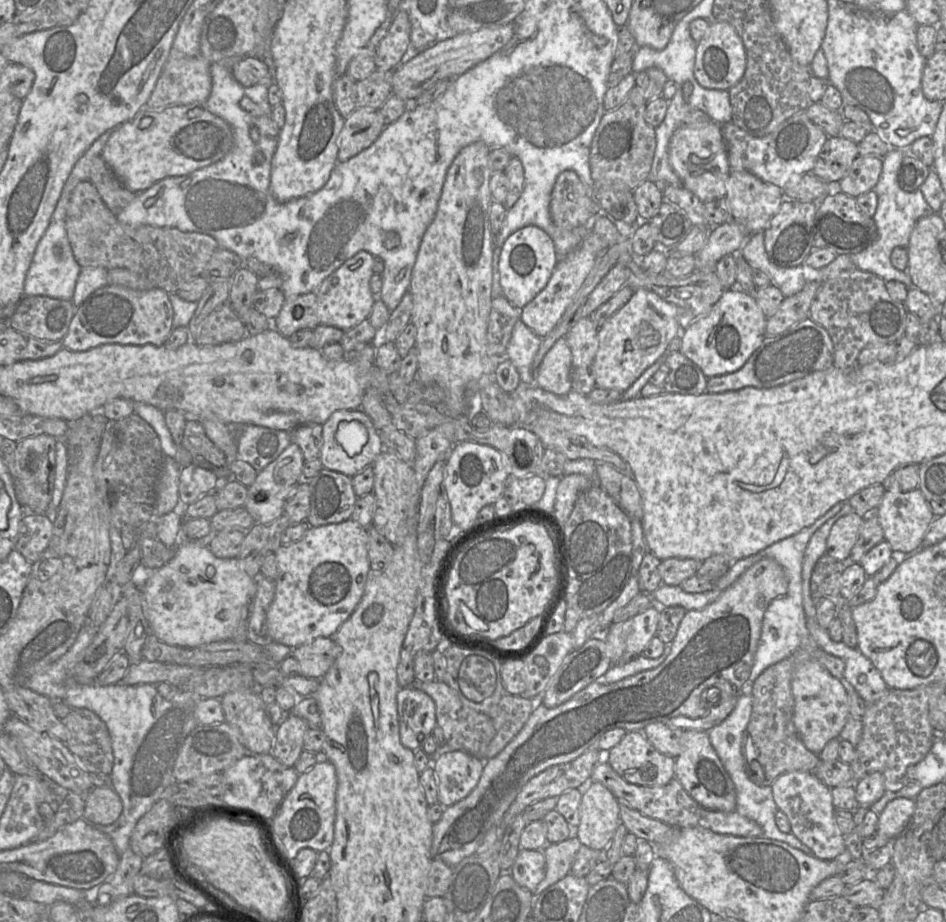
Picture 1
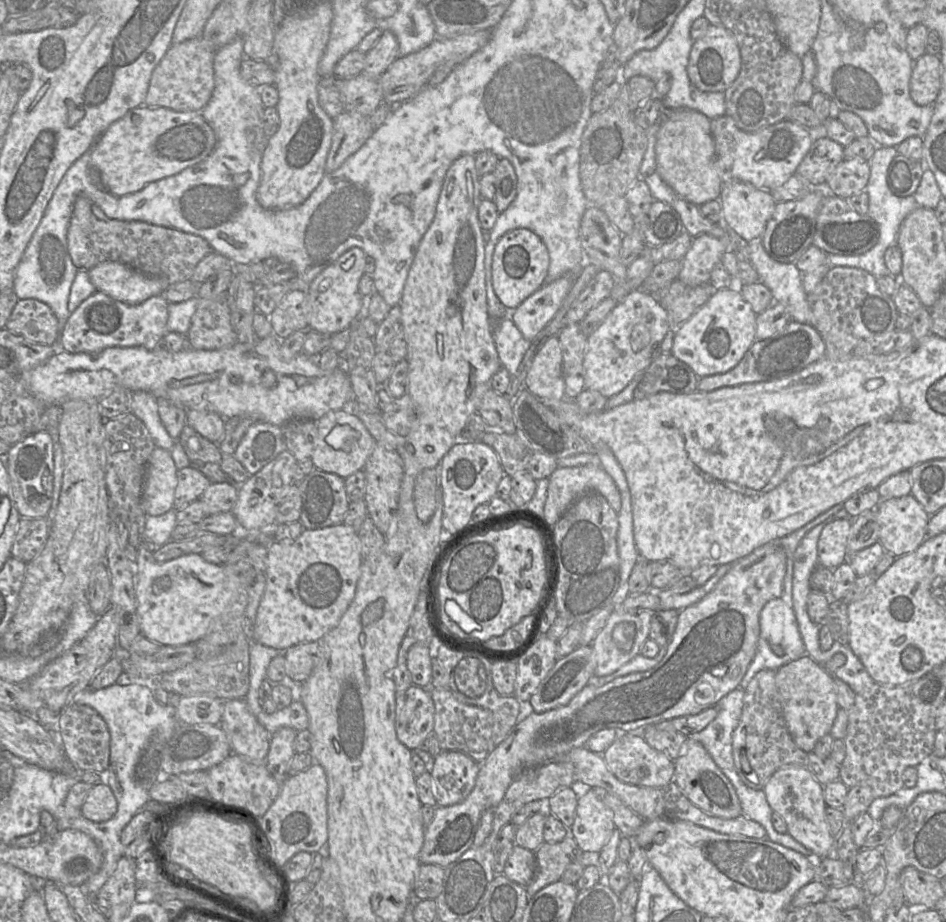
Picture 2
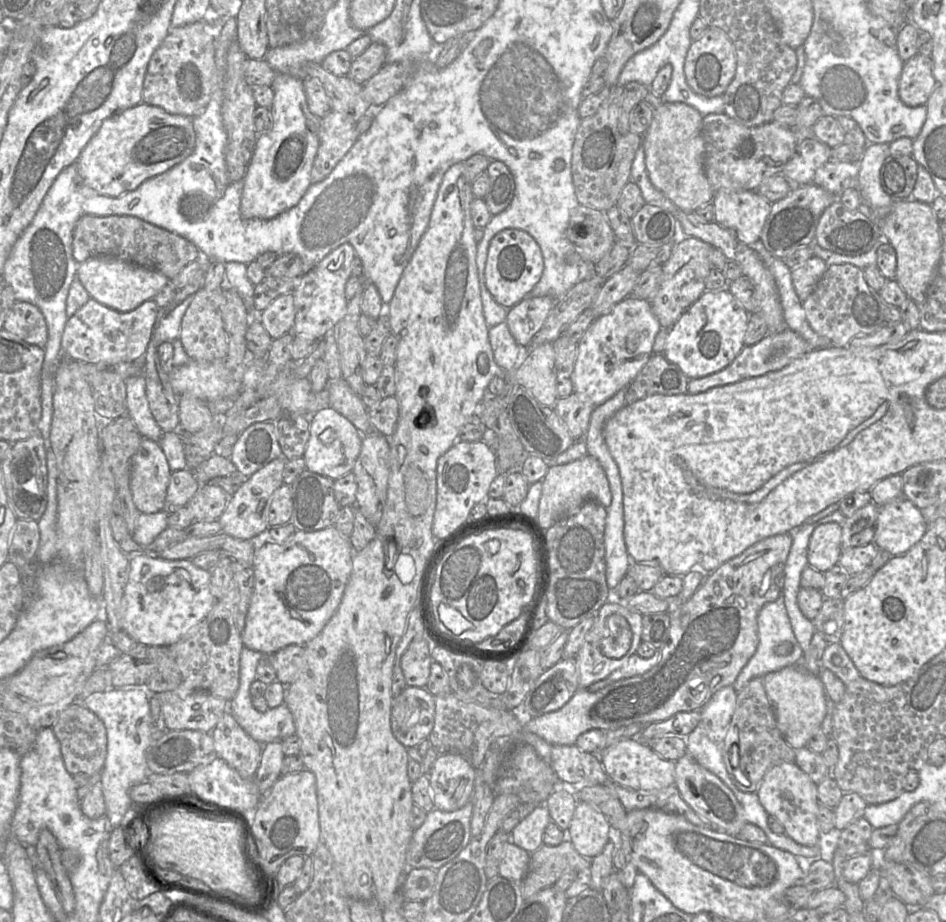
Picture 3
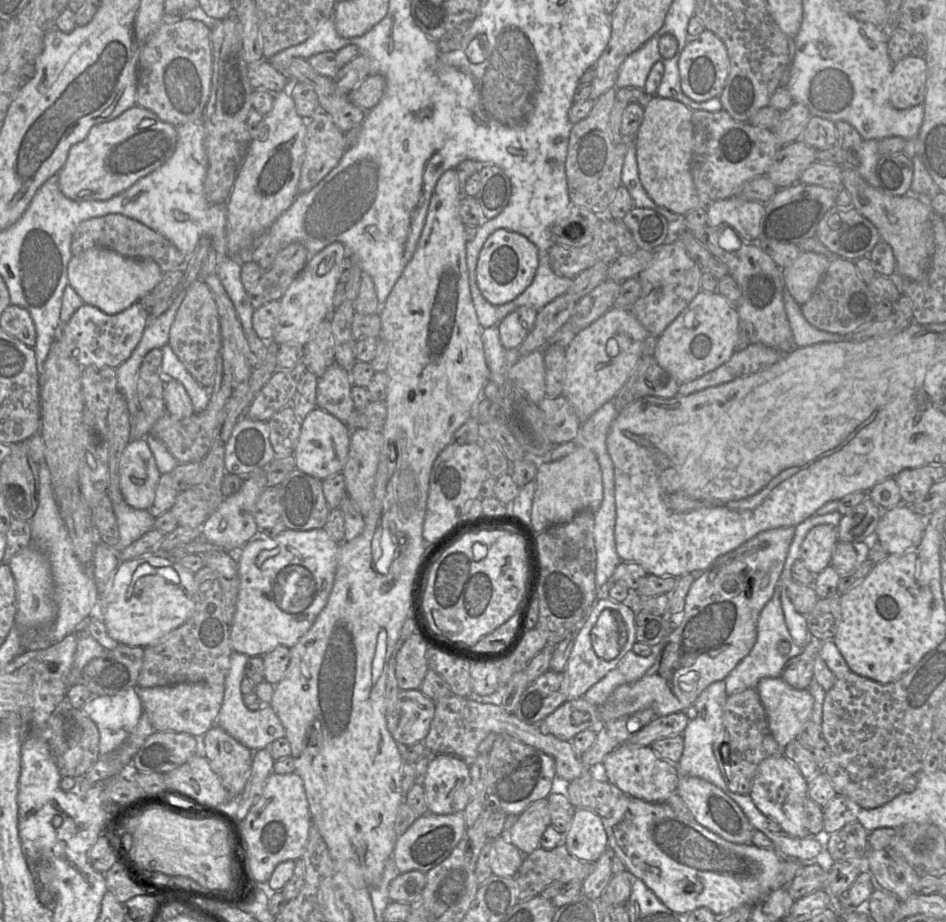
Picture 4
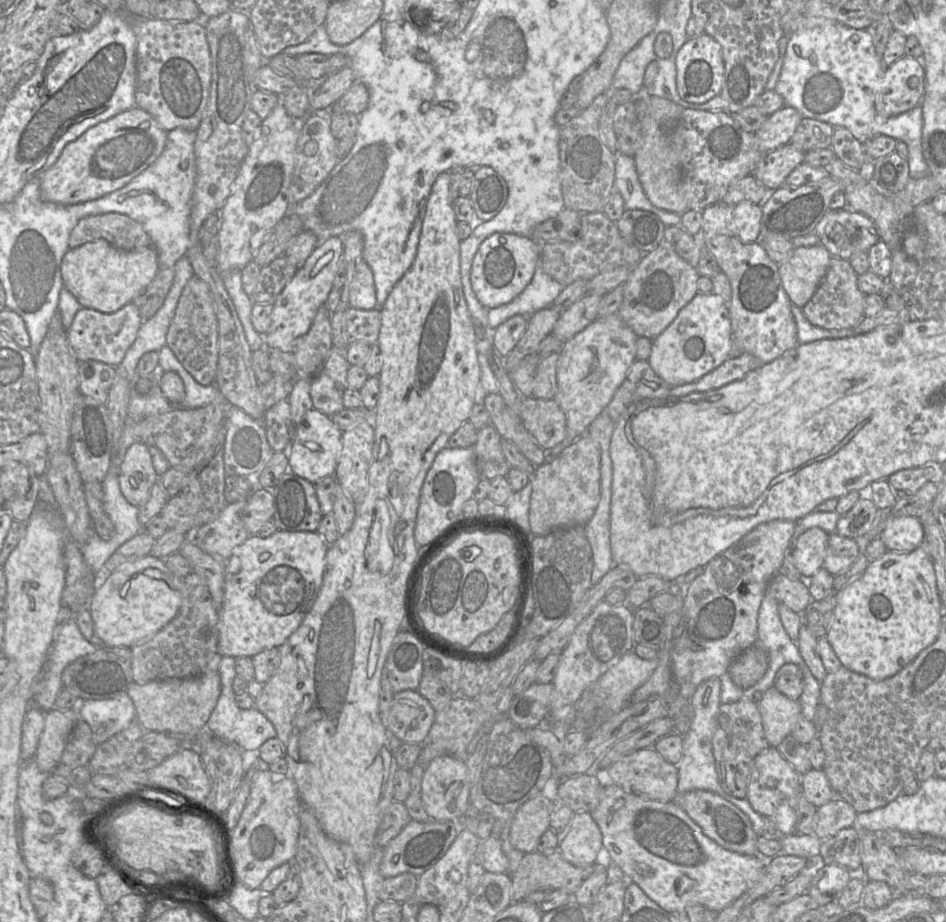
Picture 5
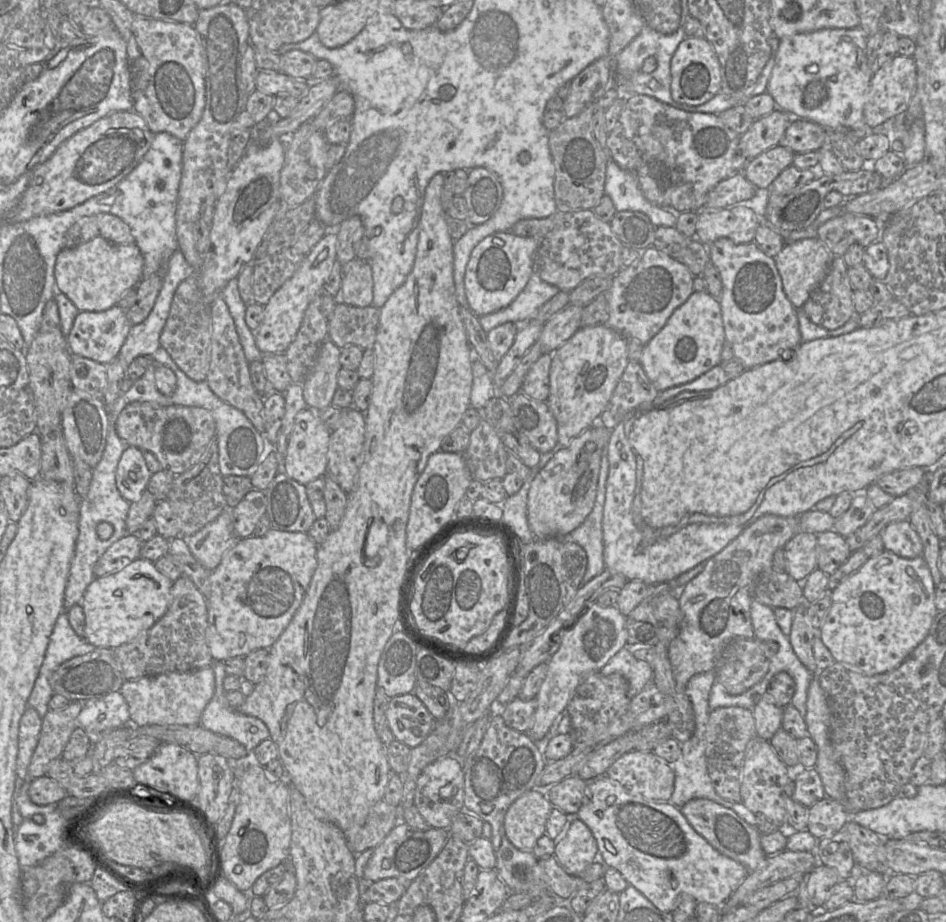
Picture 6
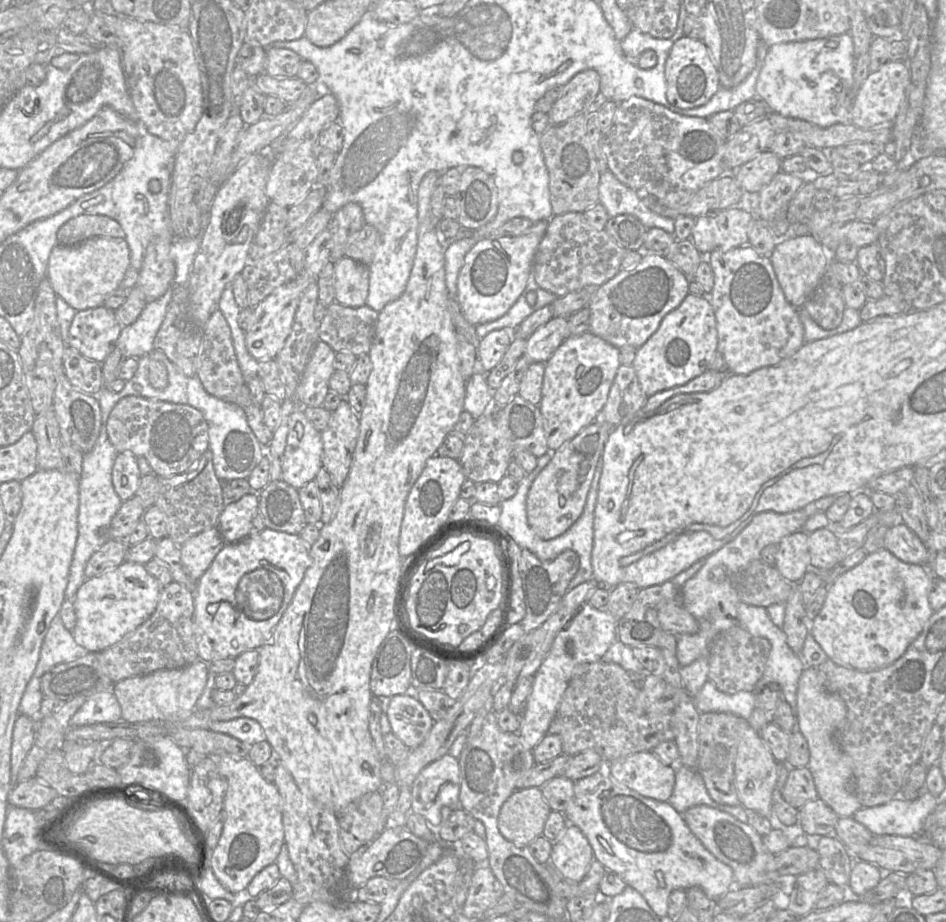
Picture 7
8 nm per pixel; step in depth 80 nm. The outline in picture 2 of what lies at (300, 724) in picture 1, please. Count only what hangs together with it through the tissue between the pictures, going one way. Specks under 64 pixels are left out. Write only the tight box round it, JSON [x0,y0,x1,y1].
[265,727,299,780]

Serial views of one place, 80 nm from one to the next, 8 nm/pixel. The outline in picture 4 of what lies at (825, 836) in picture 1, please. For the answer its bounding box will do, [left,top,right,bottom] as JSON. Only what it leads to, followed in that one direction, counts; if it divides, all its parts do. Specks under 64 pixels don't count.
[749,755,810,839]

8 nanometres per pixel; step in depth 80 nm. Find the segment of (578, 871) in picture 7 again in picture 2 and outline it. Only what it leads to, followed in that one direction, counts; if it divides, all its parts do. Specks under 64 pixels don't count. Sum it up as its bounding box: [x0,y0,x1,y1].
[570,788,614,856]

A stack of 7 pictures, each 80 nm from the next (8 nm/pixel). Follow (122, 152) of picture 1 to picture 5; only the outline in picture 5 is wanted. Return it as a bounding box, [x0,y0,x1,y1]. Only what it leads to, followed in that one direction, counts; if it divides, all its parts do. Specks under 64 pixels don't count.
[38,106,167,205]

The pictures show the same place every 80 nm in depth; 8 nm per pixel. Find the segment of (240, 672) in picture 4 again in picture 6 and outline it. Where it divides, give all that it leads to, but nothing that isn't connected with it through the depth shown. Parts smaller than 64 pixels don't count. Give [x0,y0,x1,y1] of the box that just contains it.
[199,661,270,751]

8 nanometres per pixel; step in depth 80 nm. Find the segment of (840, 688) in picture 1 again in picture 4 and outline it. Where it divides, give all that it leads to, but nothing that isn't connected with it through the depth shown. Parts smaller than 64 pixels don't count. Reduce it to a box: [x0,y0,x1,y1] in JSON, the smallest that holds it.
[756,677,814,748]

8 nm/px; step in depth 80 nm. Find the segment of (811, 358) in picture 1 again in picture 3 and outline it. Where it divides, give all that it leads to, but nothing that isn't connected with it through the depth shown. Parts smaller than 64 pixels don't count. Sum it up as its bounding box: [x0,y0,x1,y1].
[687,328,813,394]

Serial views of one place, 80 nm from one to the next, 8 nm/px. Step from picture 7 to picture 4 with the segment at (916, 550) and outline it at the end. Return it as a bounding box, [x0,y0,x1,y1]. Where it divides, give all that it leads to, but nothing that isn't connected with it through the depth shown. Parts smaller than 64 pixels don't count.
[875,503,926,554]

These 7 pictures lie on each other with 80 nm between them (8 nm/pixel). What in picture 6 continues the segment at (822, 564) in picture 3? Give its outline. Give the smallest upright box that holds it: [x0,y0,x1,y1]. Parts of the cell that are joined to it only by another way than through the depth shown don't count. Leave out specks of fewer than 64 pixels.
[783,532,817,581]

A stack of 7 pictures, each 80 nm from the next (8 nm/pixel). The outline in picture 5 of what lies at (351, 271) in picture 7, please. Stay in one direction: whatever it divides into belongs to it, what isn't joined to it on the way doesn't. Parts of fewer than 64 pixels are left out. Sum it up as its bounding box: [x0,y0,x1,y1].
[349,260,377,310]

